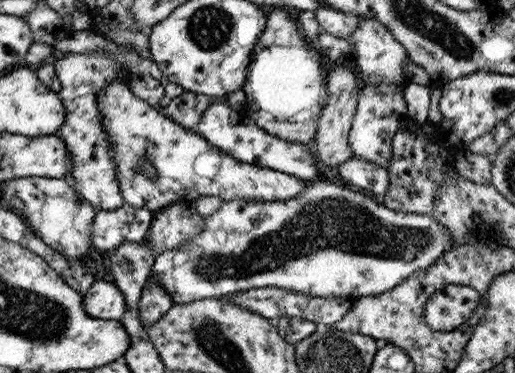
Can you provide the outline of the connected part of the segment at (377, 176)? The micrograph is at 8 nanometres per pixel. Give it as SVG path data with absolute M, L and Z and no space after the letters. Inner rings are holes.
M351 158L338 165L338 175L358 189L370 191L375 195L385 194L389 187L386 169L365 161L364 159Z

